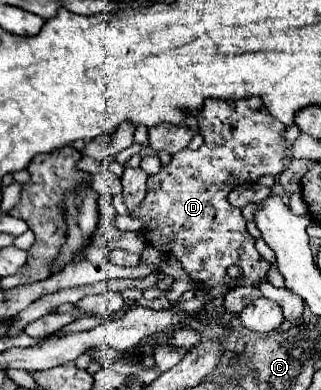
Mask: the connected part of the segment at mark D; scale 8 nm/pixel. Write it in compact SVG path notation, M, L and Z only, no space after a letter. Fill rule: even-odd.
M259 98L239 102L207 100L197 114L203 146L175 154L169 166L149 176L147 196L131 216L143 220L147 242L161 252L177 256L185 272L201 282L205 290L215 286L257 286L271 264L257 252L255 238L247 232L247 222L239 208L227 202L227 194L243 182L255 182L261 174L281 172L287 146L281 140L283 124L275 120ZM229 266L241 266L241 284L227 274Z

